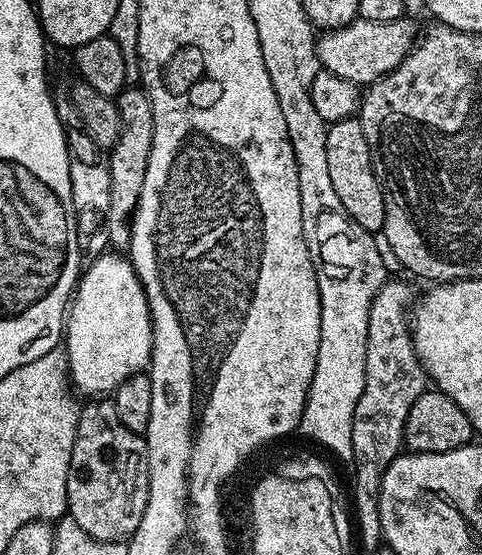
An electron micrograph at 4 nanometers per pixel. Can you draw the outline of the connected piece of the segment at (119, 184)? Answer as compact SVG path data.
M127 87L118 94L116 102L122 112L122 134L108 153L112 175L112 203L108 214L111 222L122 221L125 217L127 220L128 214L138 204L140 191L144 191L144 174L148 172L148 157L152 155L154 135L152 103L145 89Z

